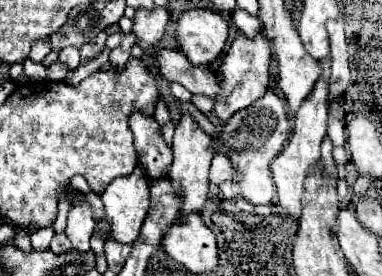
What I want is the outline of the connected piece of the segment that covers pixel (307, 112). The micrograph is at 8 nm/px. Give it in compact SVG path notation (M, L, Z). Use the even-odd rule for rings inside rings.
M323 57L319 59L321 67L323 67L323 75L319 77L319 81L315 83L311 95L307 95L307 99L303 101L303 105L299 107L299 111L295 113L295 129L293 135L289 139L289 143L285 145L285 149L279 153L279 157L271 163L271 171L273 171L273 181L277 185L277 193L279 193L279 205L283 207L285 215L299 219L301 215L301 195L303 195L303 181L307 177L309 167L313 167L319 159L319 145L323 141L323 137L327 135L327 109L329 109L329 65L331 65L331 57Z

